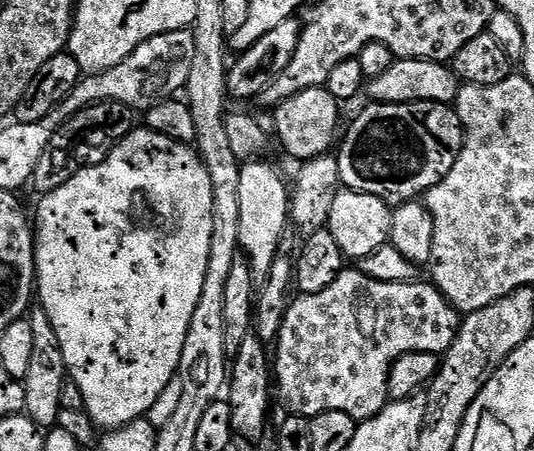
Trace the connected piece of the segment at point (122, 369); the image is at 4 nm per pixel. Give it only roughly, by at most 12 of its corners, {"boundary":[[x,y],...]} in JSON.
{"boundary":[[134,129],[40,196],[35,295],[101,429],[177,378],[211,177]]}

